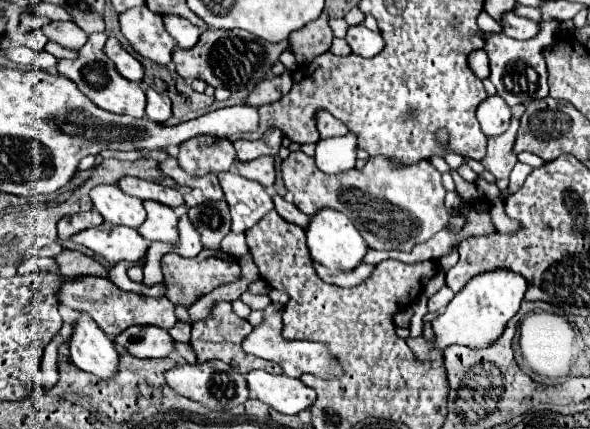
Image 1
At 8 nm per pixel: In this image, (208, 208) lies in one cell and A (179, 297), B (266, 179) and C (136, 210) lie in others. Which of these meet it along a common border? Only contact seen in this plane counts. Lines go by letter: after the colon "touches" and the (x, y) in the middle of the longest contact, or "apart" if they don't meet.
A: touches (210, 250)
B: apart
C: apart

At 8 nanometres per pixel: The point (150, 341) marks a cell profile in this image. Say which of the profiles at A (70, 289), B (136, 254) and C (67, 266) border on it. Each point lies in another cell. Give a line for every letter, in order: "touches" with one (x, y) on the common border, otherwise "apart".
A: touches (140, 325)
B: apart
C: apart

